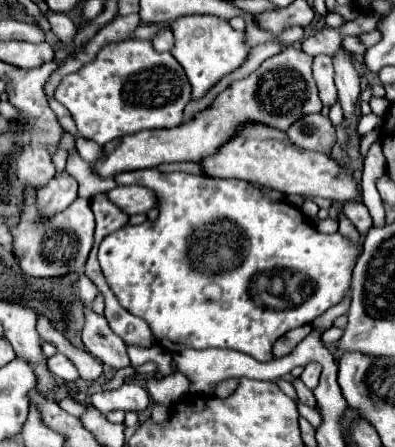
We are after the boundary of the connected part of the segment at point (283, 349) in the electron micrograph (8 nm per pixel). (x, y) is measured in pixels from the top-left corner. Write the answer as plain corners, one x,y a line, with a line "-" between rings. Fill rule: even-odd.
307,324
289,331
279,338
273,346
274,359
290,354
294,348
311,332
312,325

